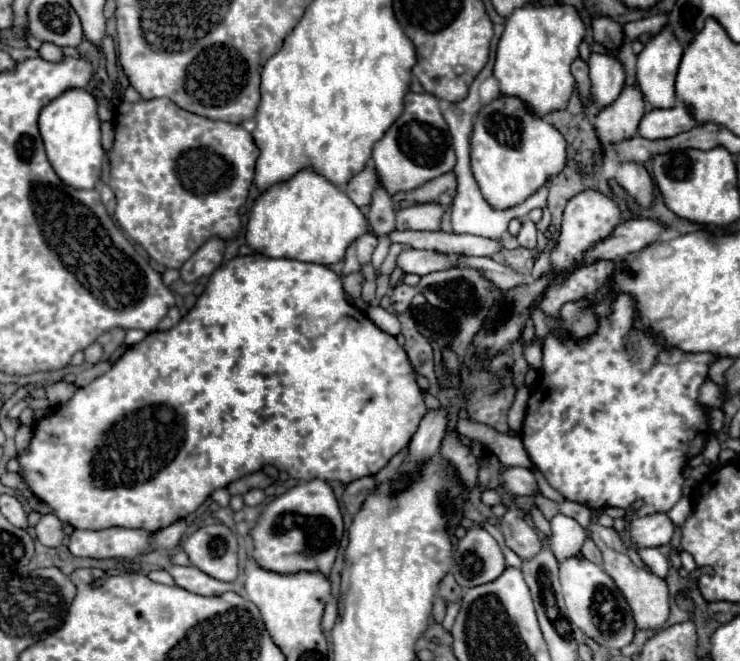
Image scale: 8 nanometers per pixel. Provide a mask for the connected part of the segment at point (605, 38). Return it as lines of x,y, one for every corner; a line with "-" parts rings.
594,16
592,32
594,32
594,40
604,44
606,48
618,48
622,42
622,26
608,16

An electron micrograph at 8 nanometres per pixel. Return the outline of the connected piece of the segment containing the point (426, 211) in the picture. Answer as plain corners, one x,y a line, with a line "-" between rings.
422,204
398,210
396,230
438,230
442,208
438,204

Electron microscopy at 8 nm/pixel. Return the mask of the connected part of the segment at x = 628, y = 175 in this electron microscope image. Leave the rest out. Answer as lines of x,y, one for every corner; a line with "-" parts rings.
624,162
618,166
616,170
616,182
636,198
636,202
640,206
650,206
652,202
652,192
654,192
654,184
652,184
652,176
648,174
648,170
644,168
644,164
640,162

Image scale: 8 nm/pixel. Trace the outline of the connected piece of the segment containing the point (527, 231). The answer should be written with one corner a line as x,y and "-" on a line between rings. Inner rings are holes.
522,220
522,228
520,228
520,232
518,232
518,242
520,242
520,246
524,246
524,248
536,248
536,226
534,226
534,222
532,220

